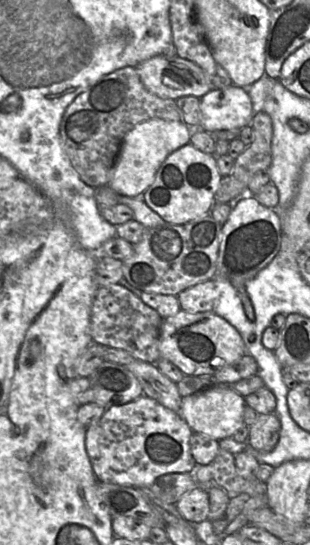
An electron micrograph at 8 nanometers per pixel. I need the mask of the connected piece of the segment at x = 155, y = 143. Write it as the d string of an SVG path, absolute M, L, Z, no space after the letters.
M150 119L139 123L125 136L108 186L119 195L141 197L153 183L155 175L174 151L190 143L191 134L200 127L189 127L182 121Z

